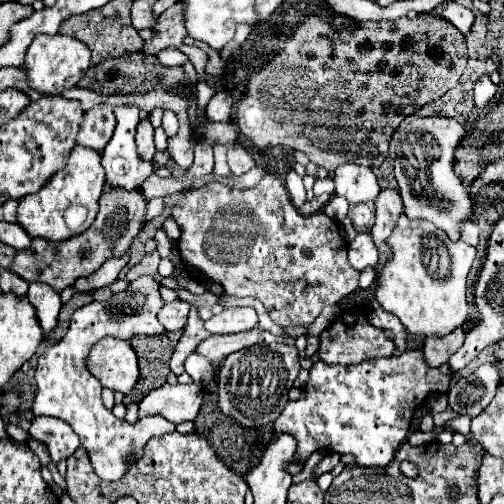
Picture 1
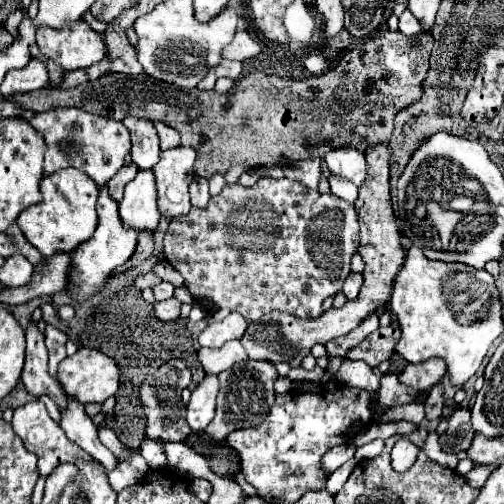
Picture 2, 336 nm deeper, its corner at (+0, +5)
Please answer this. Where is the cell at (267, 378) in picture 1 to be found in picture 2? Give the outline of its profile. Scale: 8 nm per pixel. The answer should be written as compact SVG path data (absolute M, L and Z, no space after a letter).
M249 359L245 367L241 367L241 369L233 367L233 369L221 371L217 377L219 377L221 389L219 389L219 397L217 397L215 419L205 429L209 433L209 439L223 441L231 431L237 431L237 429L243 429L243 427L253 427L253 425L265 421L271 407L275 405L273 385L279 379L275 363Z

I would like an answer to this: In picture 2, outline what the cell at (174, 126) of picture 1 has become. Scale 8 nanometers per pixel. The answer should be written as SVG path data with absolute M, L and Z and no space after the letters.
M173 147L161 151L159 163L153 167L157 177L159 207L163 217L177 217L191 209L189 183L193 181L195 151L189 147Z

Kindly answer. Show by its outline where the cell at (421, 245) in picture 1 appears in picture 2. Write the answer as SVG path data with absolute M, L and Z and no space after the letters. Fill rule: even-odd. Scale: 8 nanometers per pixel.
M415 245L409 247L405 263L395 279L389 311L395 315L401 327L401 339L395 351L401 353L409 363L419 363L429 357L443 357L447 363L447 373L451 375L457 387L465 385L465 381L475 375L491 343L503 333L501 301L493 277L485 269L473 269L463 263L431 261ZM475 285L485 285L485 291L489 293L487 313L479 315L477 319L461 319L457 315L457 307L453 307L449 299L451 295L445 293L447 291L445 287L475 287Z

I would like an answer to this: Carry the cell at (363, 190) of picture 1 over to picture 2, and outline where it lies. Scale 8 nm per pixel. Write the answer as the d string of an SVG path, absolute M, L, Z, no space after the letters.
M341 147L329 151L329 155L325 155L325 163L333 175L339 175L355 185L361 185L367 177L365 155L355 151L353 147Z

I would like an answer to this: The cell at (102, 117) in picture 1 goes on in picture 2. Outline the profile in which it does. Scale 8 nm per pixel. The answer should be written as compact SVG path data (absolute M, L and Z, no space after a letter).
M77 107L39 113L35 119L31 119L31 123L33 127L37 127L37 131L41 131L41 135L45 135L45 141L49 145L45 155L45 173L55 173L65 167L77 167L101 187L125 165L125 153L131 149L129 131L121 121L91 115Z

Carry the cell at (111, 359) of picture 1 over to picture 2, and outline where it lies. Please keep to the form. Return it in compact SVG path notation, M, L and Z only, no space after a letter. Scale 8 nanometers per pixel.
M81 347L73 357L67 357L59 363L59 383L67 395L73 395L81 403L103 403L107 397L115 395L121 381L119 381L119 365L109 355L101 353L99 349Z

